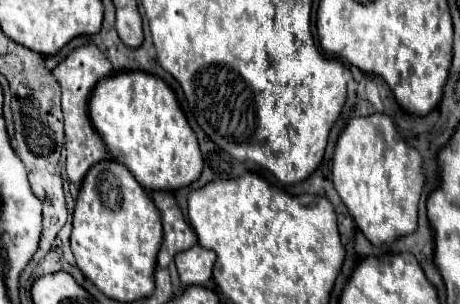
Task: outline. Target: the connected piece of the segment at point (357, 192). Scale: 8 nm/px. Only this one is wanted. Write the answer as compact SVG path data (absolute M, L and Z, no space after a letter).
M386 113L356 117L342 131L332 159L334 187L372 245L394 243L418 229L418 201L426 183L422 165L422 155L406 145Z

